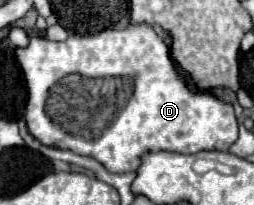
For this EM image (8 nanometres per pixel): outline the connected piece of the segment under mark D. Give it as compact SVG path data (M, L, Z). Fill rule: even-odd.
M130 24L122 30L108 28L108 30L102 30L98 34L90 34L90 36L72 34L64 42L52 42L52 40L46 40L42 36L34 36L34 38L30 38L30 44L26 48L16 48L16 58L18 58L18 64L24 72L24 80L26 80L26 88L28 88L26 124L28 124L30 134L34 138L38 138L44 146L66 148L66 150L72 150L76 154L92 156L108 172L116 172L116 174L136 172L136 164L140 164L140 156L144 156L144 152L158 152L164 148L168 148L170 152L184 152L184 154L196 154L200 150L228 150L238 138L238 120L234 116L232 104L222 102L210 90L198 90L196 86L192 86L188 76L172 60L170 48L166 46L166 42L154 32L154 28L150 24Z

